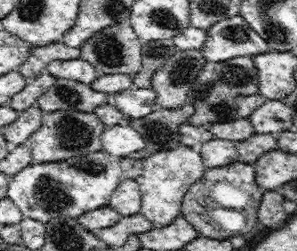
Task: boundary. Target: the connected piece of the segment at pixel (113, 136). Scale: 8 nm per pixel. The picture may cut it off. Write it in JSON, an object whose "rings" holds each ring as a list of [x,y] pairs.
{"rings":[[[128,122],[105,128],[100,139],[104,151],[113,158],[127,158],[144,148],[143,137]]]}

